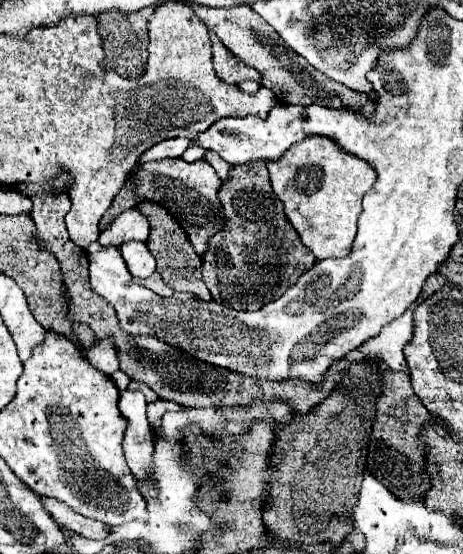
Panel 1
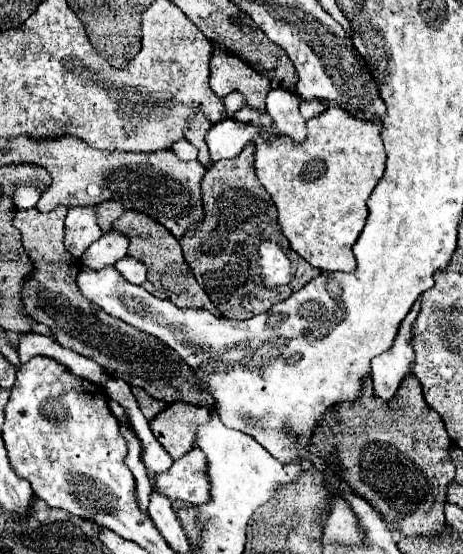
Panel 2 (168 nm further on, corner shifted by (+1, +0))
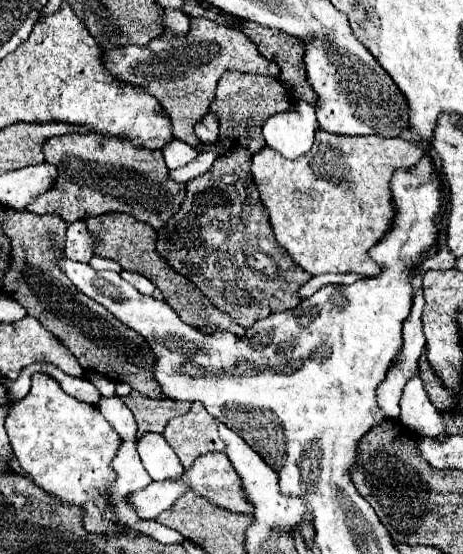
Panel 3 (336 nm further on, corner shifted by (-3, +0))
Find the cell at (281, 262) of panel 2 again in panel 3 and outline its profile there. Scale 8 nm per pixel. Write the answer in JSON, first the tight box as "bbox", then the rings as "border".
{"bbox":[155,146,309,328],"border":[[[235,146],[231,154],[217,158],[209,172],[205,172],[203,176],[199,176],[199,178],[187,182],[187,196],[185,196],[185,200],[183,200],[179,212],[173,214],[173,216],[165,222],[165,226],[157,230],[157,242],[155,242],[159,256],[161,256],[161,258],[163,258],[163,260],[165,260],[165,262],[167,262],[177,274],[189,278],[189,280],[191,280],[191,282],[193,282],[193,284],[195,284],[195,286],[197,286],[197,288],[209,298],[209,302],[211,302],[215,308],[219,308],[221,312],[229,314],[229,316],[231,316],[237,324],[241,324],[243,328],[251,328],[257,320],[267,318],[271,312],[291,310],[291,308],[295,308],[295,306],[299,304],[299,296],[295,296],[295,290],[299,290],[299,286],[305,284],[305,282],[309,280],[307,272],[303,272],[301,268],[295,268],[295,262],[287,256],[287,252],[283,252],[283,248],[279,248],[279,246],[275,244],[275,236],[273,236],[273,232],[271,232],[271,224],[267,222],[267,214],[263,212],[263,204],[261,204],[261,200],[259,200],[259,192],[257,192],[255,182],[251,180],[249,174],[251,174],[251,154],[249,154],[245,148]]]}

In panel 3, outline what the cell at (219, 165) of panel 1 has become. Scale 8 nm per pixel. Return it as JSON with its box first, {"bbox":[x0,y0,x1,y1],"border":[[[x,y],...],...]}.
{"bbox":[101,18,279,146],"border":[[[191,18],[189,32],[185,34],[167,30],[147,46],[129,44],[125,48],[105,50],[101,52],[101,62],[105,70],[121,84],[131,84],[155,96],[171,120],[173,138],[183,140],[189,146],[201,144],[195,140],[193,126],[209,112],[211,100],[215,100],[217,80],[225,70],[249,70],[251,74],[279,78],[277,64],[261,56],[255,44],[243,32],[205,18]]]}

